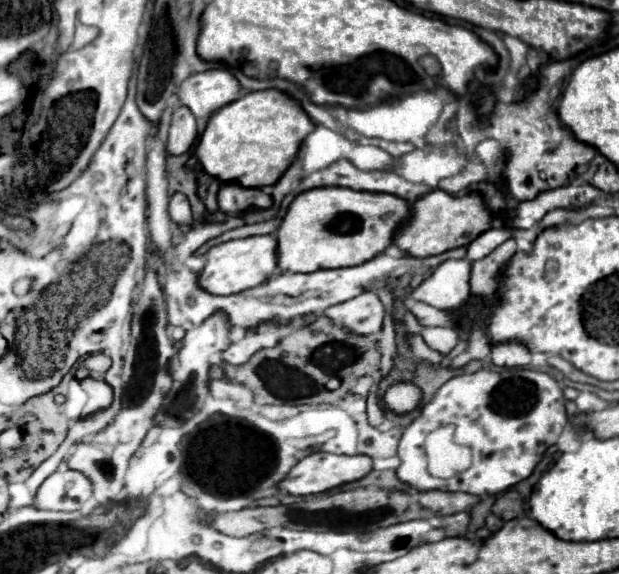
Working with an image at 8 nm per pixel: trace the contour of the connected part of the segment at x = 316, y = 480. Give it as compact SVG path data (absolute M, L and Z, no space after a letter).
M314 452L306 458L302 458L290 474L280 482L280 488L294 494L294 496L308 496L308 494L318 494L326 492L330 488L338 488L348 482L356 482L364 478L372 470L372 458L366 454L356 454L356 456L346 456L346 454L326 454L326 452Z

